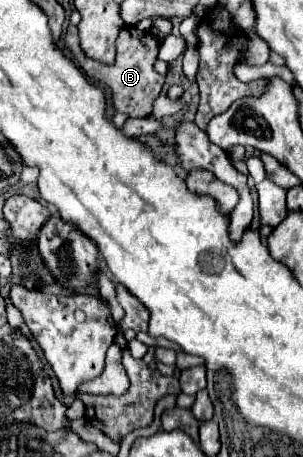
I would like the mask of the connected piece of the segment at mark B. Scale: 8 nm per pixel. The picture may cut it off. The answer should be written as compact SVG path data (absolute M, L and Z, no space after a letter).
M68 26L66 36L64 36L74 60L78 62L78 66L86 72L88 78L92 78L94 82L108 86L112 90L114 96L114 106L118 112L124 112L128 116L150 116L152 114L152 104L156 100L156 96L160 94L162 86L164 86L164 76L160 76L154 70L154 62L158 56L158 38L152 32L140 32L136 26L126 26L122 30L122 48L116 54L116 62L112 64L102 64L102 62L94 62L92 58L88 58L80 44L78 44L78 30L76 26Z

